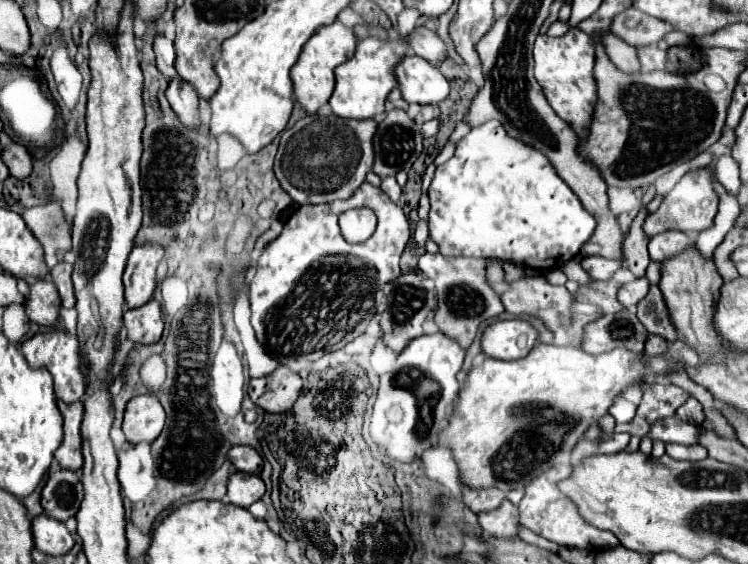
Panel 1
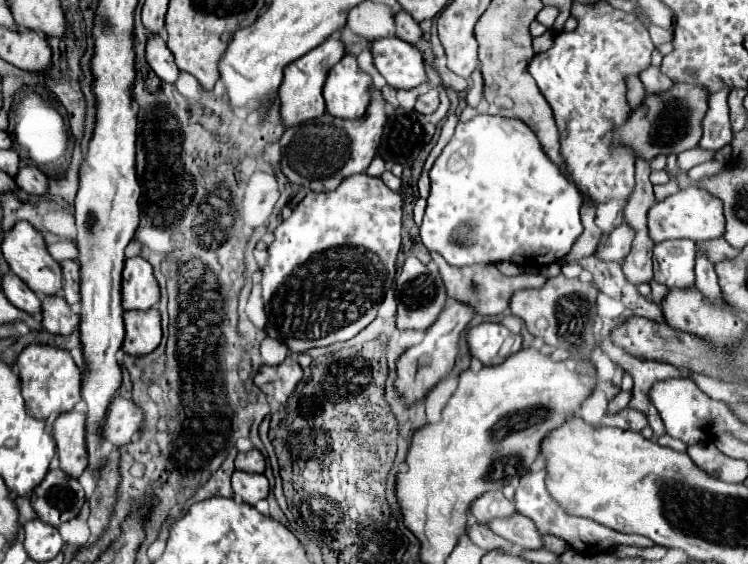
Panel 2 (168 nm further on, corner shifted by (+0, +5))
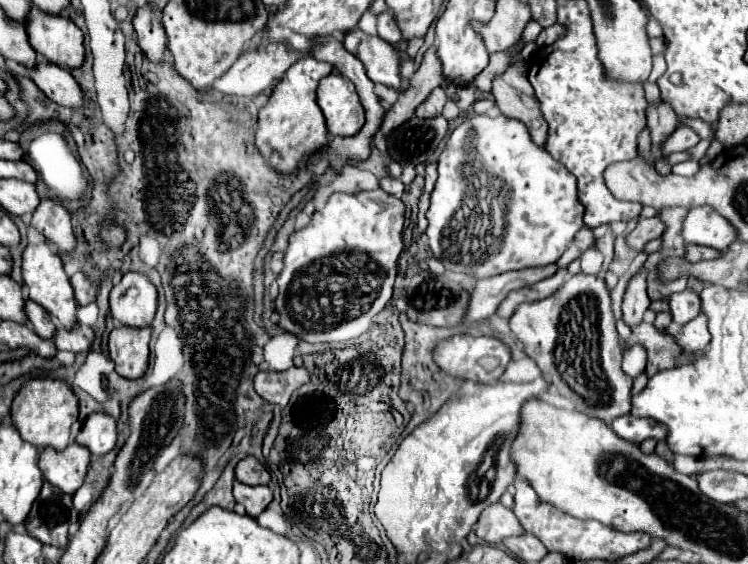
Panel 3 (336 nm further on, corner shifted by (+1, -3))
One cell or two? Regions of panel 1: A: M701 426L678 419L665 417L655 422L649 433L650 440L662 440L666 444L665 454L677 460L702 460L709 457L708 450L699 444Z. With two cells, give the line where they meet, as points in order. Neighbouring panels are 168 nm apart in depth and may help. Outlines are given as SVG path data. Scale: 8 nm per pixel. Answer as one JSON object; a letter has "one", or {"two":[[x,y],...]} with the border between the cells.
{"A":{"two":[[667,444],[669,442],[698,444]]}}

